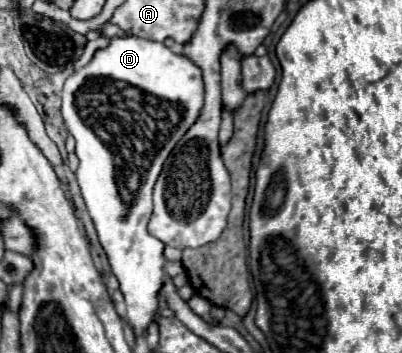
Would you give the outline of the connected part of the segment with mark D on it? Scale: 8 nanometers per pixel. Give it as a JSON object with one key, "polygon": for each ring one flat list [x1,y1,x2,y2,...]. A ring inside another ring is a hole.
{"polygon":[[137,36,113,38,107,48,95,52,95,58,73,76,67,78,63,88,61,114,67,130,77,140,77,156,81,160,77,168,77,180,89,216,93,218,99,242,109,258,111,270,119,280,121,292,127,304,127,318,135,328,135,334,143,334,151,320,157,318,159,290,163,286,163,242,147,232,151,218,153,184,163,168,163,162,183,138,183,134,197,122,203,108,203,80,201,70,187,56,171,52,161,42,143,40],[121,188,127,188,131,202,121,200]]}

